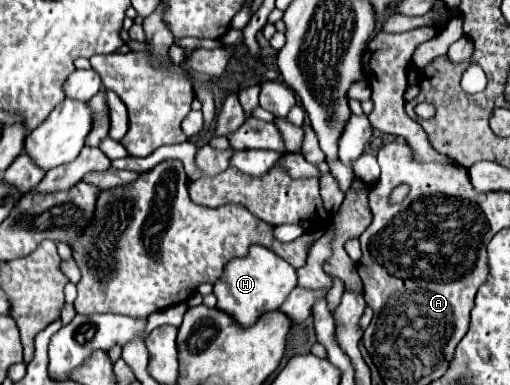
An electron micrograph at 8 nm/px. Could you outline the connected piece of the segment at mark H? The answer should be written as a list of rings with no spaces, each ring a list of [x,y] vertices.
[[[253,245],[249,249],[249,255],[243,259],[233,259],[225,267],[223,277],[215,283],[215,297],[217,297],[217,309],[233,317],[239,325],[251,327],[257,323],[257,319],[263,313],[275,311],[283,305],[287,299],[287,293],[295,289],[297,285],[297,271],[287,263],[281,261],[271,249]]]

